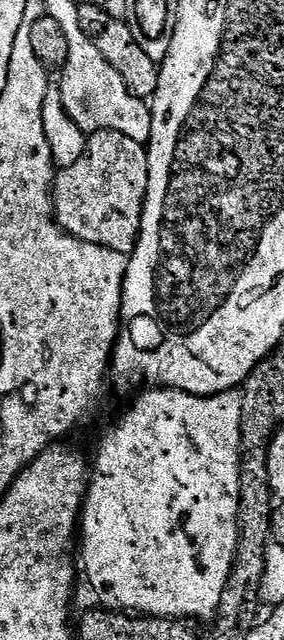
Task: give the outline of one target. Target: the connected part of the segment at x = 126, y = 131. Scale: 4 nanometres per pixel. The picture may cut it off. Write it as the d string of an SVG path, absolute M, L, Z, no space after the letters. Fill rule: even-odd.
M85 38L73 41L68 62L61 73L61 92L76 92L70 102L94 102L98 104L96 110L76 110L76 126L87 134L95 132L119 132L136 142L146 144L150 138L150 109L139 97L126 89L124 78L108 63L104 54L94 49L94 44Z

